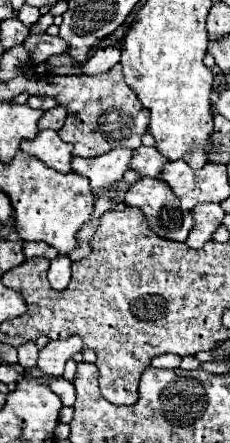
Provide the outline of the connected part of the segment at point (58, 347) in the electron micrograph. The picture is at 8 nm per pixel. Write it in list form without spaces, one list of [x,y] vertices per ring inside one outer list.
[[[70,336],[66,340],[52,340],[40,350],[38,368],[50,376],[62,376],[66,360],[72,358],[76,352],[80,352],[82,346],[84,344],[80,336]]]

